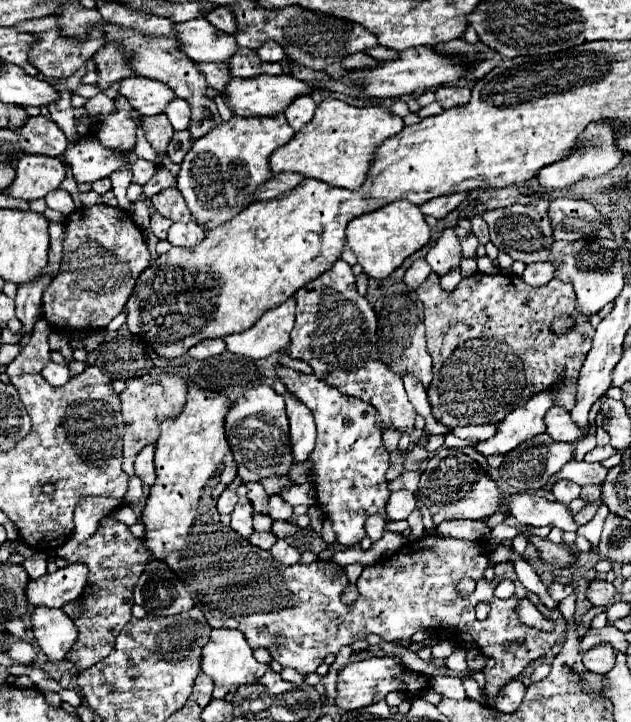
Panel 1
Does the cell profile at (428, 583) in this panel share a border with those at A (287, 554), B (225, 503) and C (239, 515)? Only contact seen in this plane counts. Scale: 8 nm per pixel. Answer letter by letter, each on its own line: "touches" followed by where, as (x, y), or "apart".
A: touches (280, 561)
B: touches (217, 500)
C: touches (238, 533)

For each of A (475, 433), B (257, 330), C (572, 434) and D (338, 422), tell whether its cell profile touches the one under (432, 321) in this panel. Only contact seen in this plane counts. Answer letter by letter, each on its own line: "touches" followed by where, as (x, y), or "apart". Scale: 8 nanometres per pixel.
A: touches (474, 424)
B: apart
C: touches (564, 408)
D: apart

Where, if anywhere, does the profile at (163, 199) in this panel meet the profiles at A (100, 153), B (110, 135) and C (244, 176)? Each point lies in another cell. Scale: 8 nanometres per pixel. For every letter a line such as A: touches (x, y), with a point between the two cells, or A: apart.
A: apart
B: apart
C: touches (184, 200)

